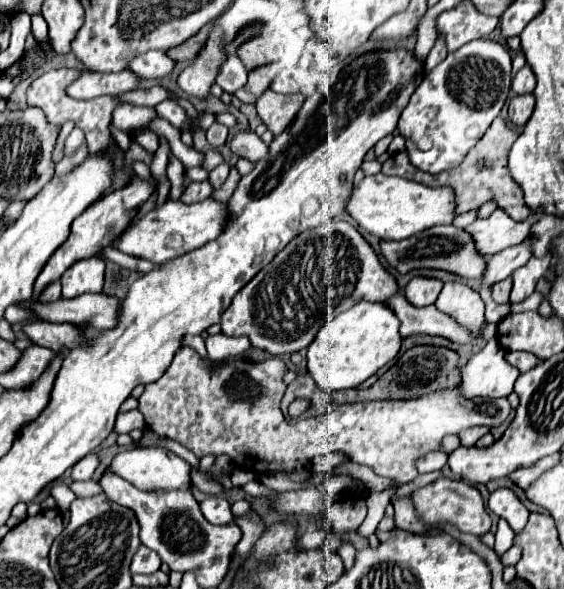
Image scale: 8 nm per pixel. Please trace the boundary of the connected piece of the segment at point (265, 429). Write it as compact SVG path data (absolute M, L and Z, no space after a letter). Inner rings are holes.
M182 347L176 353L172 365L166 369L166 373L156 383L152 383L150 389L144 389L144 393L138 399L138 411L144 415L144 423L152 433L164 435L168 439L182 443L184 447L194 451L198 457L204 457L208 453L212 455L224 453L232 457L236 465L244 469L252 469L256 473L274 473L274 471L286 473L286 471L302 469L312 457L340 451L350 461L368 465L378 475L398 481L398 485L406 485L418 477L414 461L420 455L438 449L444 435L460 433L462 429L468 429L468 427L488 427L492 431L504 425L512 413L508 399L466 401L456 395L456 389L450 389L450 391L438 391L438 393L424 395L420 399L410 399L410 401L368 401L368 403L342 405L322 417L310 417L310 419L304 419L304 423L292 425L284 419L280 411L280 399L286 389L282 381L284 373L286 373L286 365L280 359L268 359L262 363L254 363L254 361L228 363L220 367L220 371L210 375L204 369L200 355L192 347Z

